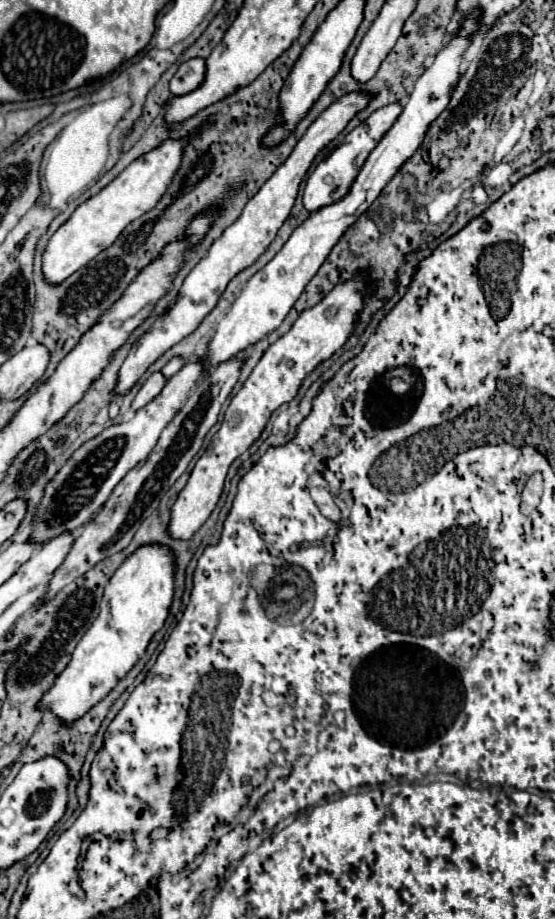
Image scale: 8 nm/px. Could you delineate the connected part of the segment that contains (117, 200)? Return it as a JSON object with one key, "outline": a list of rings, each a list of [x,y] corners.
{"outline":[[[166,140],[160,148],[134,160],[96,196],[82,202],[46,244],[46,250],[42,254],[44,280],[52,286],[62,284],[68,276],[72,276],[76,270],[86,266],[94,256],[106,250],[120,236],[120,230],[124,230],[132,220],[152,210],[166,192],[166,186],[170,184],[172,176],[180,166],[184,144],[186,144],[184,140]]]}

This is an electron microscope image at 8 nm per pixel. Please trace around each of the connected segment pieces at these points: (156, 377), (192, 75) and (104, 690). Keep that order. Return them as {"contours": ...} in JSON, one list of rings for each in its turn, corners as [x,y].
{"contours":[[[[154,372],[154,374],[144,382],[144,386],[142,386],[140,392],[136,394],[136,398],[132,400],[132,410],[136,412],[136,410],[144,408],[150,400],[154,400],[154,398],[160,394],[160,390],[162,390],[164,384],[166,384],[164,376],[162,376],[160,372]]],[[[192,58],[192,60],[186,60],[184,64],[180,64],[178,72],[170,80],[172,94],[182,96],[182,94],[188,94],[188,92],[196,90],[204,80],[204,70],[206,68],[204,68],[202,58]]],[[[140,546],[110,578],[100,614],[72,652],[72,660],[58,674],[38,708],[52,712],[62,724],[76,722],[96,706],[144,656],[150,638],[164,626],[174,596],[174,562],[166,546]]]]}

